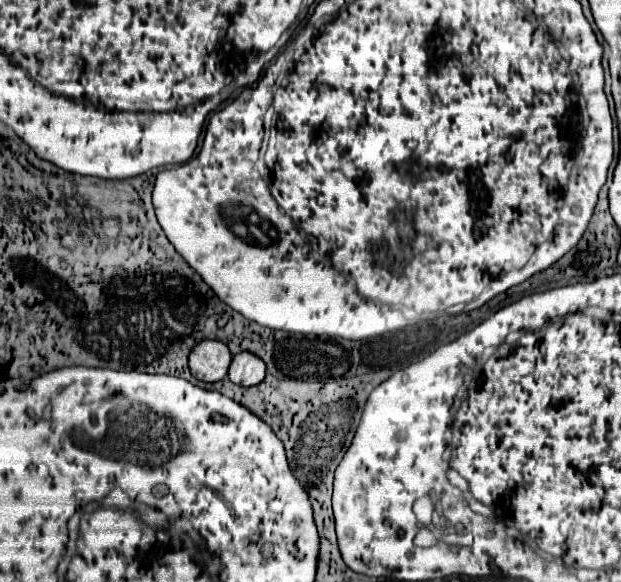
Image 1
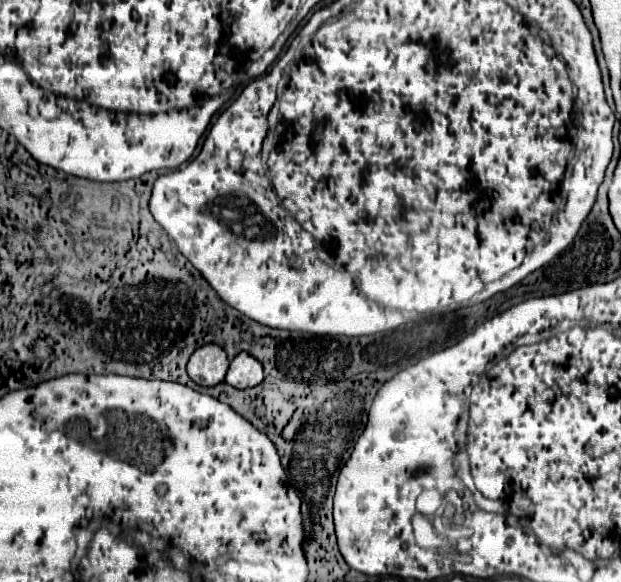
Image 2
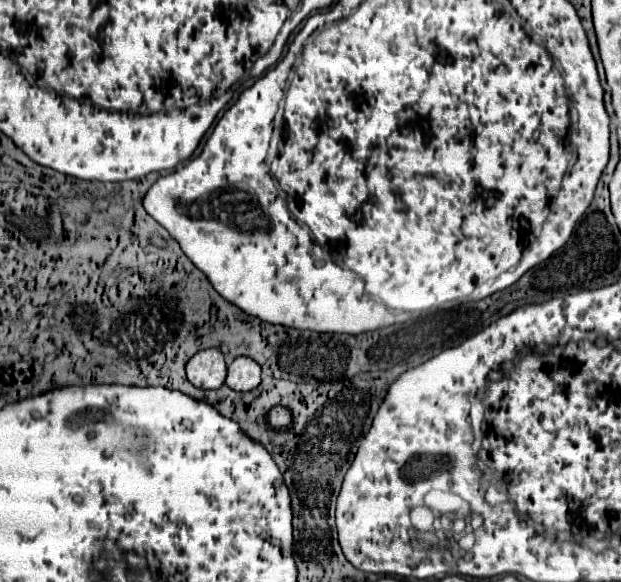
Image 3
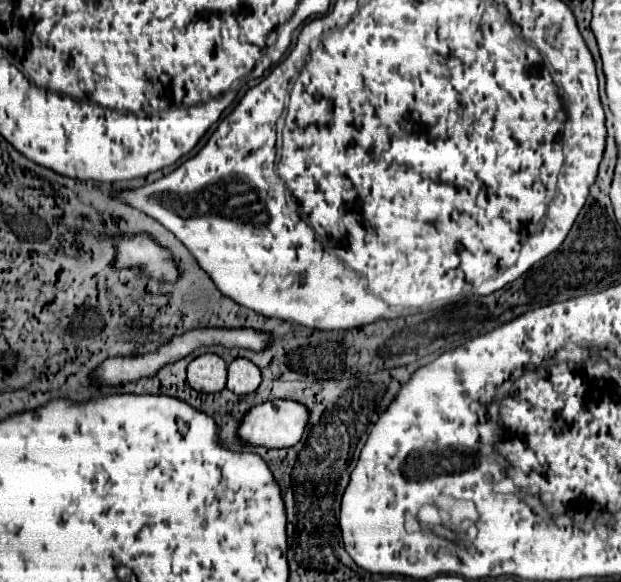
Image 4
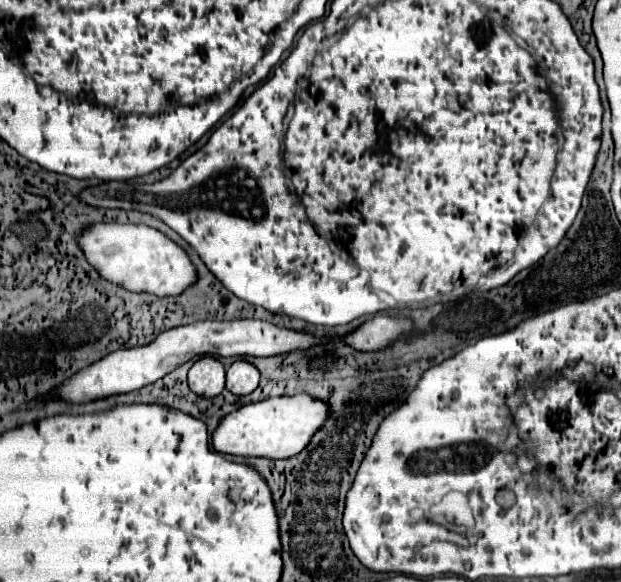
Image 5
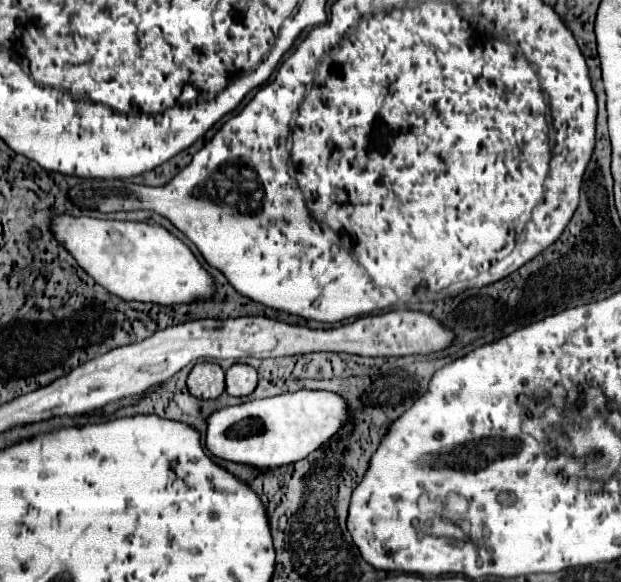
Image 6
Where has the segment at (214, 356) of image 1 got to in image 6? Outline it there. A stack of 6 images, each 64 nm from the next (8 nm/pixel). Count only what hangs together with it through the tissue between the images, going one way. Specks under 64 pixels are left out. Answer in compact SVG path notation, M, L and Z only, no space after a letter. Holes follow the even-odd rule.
M198 362L188 376L188 390L198 400L214 400L224 392L224 370L214 362Z

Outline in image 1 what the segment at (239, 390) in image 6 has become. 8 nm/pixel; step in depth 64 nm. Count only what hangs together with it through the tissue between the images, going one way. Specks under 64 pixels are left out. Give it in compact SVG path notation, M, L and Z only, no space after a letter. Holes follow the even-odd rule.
M240 352L232 358L228 380L238 384L238 386L256 386L264 380L264 362L250 354L250 352Z

